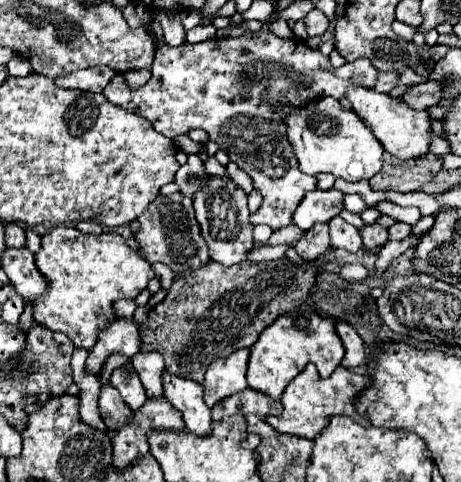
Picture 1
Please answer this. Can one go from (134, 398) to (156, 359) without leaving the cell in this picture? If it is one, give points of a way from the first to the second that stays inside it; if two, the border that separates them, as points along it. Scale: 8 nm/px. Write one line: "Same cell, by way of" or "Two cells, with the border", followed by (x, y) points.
Two cells, with the border (131, 362), (144, 385), (147, 399)

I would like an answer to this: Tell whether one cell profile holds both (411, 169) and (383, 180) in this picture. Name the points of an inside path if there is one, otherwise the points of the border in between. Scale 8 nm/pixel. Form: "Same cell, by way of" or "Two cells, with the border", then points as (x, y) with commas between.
Same cell, by way of (399, 181)

